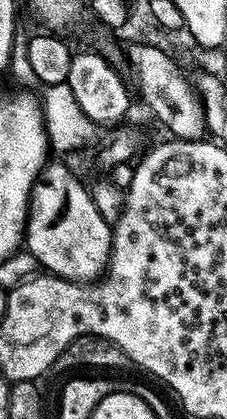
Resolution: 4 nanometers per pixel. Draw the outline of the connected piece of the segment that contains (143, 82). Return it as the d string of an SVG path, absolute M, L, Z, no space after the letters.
M128 42L126 45L126 60L129 68L134 74L136 84L140 90L143 102L154 114L155 118L166 128L169 128L171 135L177 140L202 140L205 139L206 129L204 123L204 110L201 99L193 88L193 81L171 60L169 53L152 45L142 45Z

